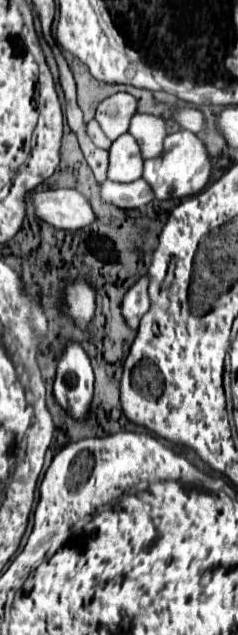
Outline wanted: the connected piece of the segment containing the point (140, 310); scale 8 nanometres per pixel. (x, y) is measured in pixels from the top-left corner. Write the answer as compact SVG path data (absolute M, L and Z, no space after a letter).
M141 276L139 282L127 292L127 296L125 296L125 300L123 300L121 312L123 312L127 324L129 324L133 330L137 330L141 316L143 316L143 314L149 310L149 306L151 306L147 288L149 288L149 276Z

